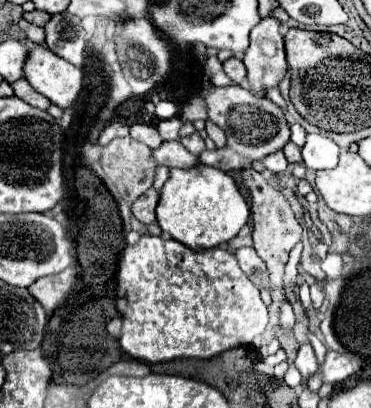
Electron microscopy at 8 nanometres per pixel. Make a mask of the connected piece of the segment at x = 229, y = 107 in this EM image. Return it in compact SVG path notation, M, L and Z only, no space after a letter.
M204 84L198 92L204 96L208 106L208 118L218 124L226 132L226 146L216 148L212 156L200 156L200 160L208 166L214 166L218 170L230 172L240 170L248 160L262 160L268 154L274 154L282 150L290 142L290 126L286 120L286 114L280 106L276 106L268 98L252 96L252 92L240 88L240 86L226 86L216 88L212 84Z

